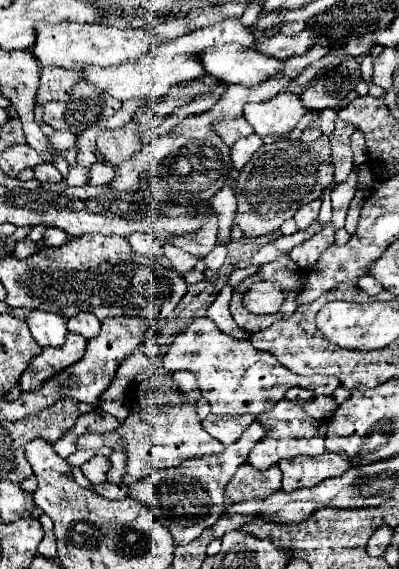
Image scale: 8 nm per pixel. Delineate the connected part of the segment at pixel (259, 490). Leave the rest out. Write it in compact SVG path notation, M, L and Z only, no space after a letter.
M243 464L227 486L227 496L231 502L267 498L281 488L281 470L271 466L267 470L255 470L251 464Z

